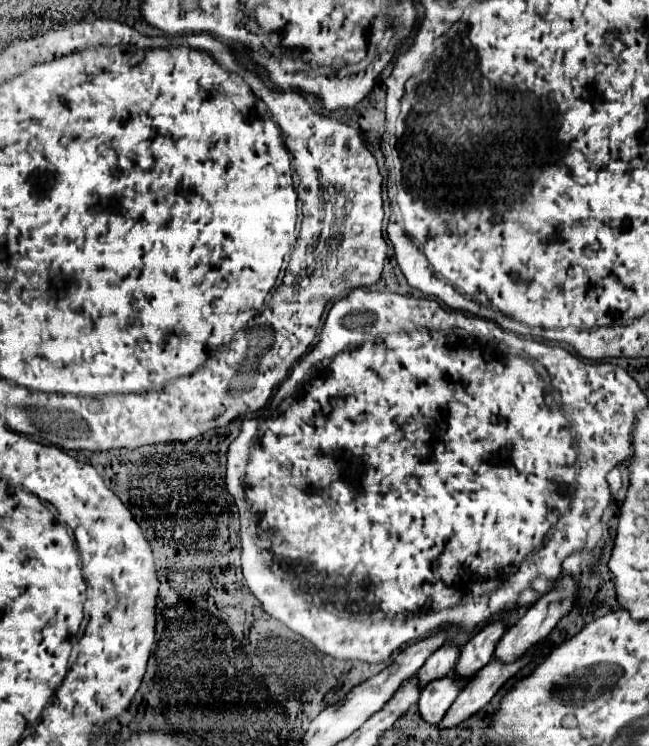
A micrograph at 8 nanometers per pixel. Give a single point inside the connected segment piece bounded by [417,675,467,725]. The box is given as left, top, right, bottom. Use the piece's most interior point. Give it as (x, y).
(435, 699)

